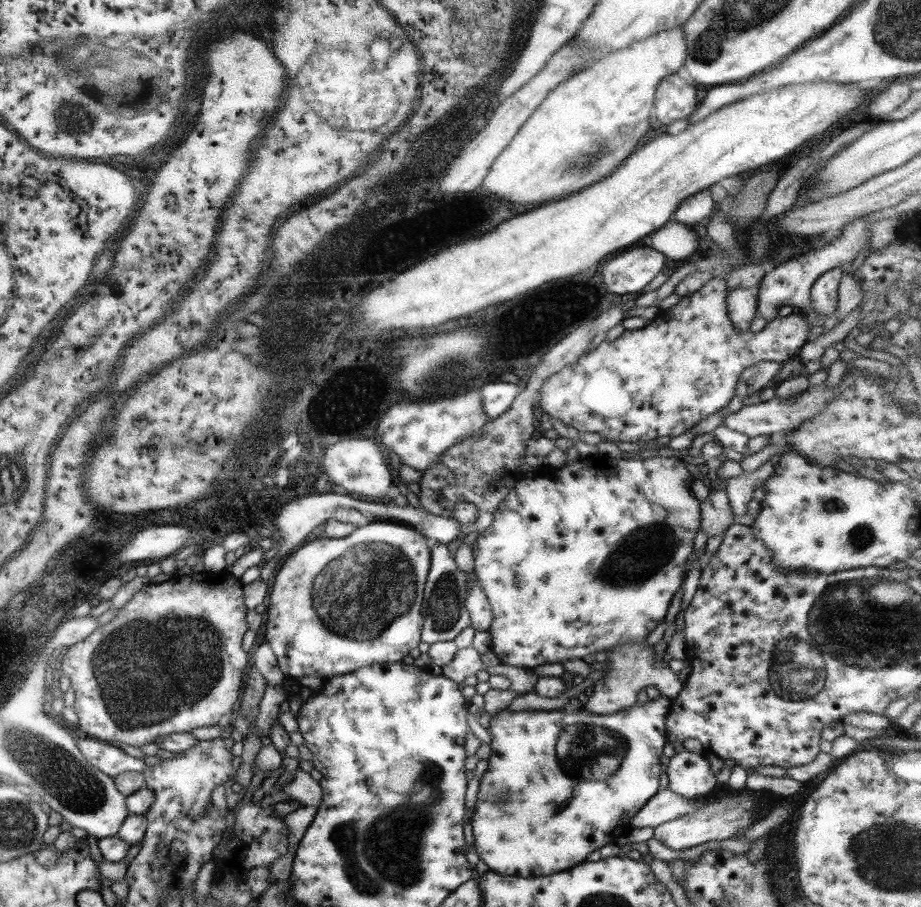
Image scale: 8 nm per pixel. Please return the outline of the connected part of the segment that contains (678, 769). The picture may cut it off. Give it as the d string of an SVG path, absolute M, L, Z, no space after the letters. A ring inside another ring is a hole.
M683 750L669 757L666 766L667 786L671 792L685 799L703 798L715 788L715 774L710 771L706 754Z

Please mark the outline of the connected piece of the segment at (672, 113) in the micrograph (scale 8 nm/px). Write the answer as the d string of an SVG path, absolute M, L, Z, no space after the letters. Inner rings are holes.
M676 73L665 76L657 85L652 106L652 120L661 124L671 124L673 120L683 120L697 106L697 92Z

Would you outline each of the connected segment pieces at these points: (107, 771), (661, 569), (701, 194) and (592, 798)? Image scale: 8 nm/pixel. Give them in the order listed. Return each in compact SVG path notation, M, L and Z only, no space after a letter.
M78 736L75 746L90 766L111 779L119 772L143 773L146 767L142 759L133 758L119 747L95 739Z
M653 454L653 458L643 460L619 458L619 462L617 458L615 462L579 459L572 463L564 463L553 476L543 478L538 475L534 477L522 475L515 480L513 488L509 488L505 498L497 505L491 524L472 542L474 556L472 572L481 582L481 588L493 613L491 625L487 630L490 636L490 650L500 662L531 670L542 664L560 664L567 659L589 660L616 644L642 641L663 622L670 600L683 581L685 561L692 551L695 533L700 528L701 495L699 486L693 486L693 479L680 458Z
M709 188L700 190L685 197L674 210L673 220L691 228L703 218L709 218L715 213Z
M660 696L648 700L643 705L638 703L611 714L594 715L582 707L571 713L566 713L562 708L554 711L536 711L524 707L521 711L502 710L495 716L488 717L486 731L489 734L490 755L487 761L486 771L479 782L473 786L476 798L471 818L471 830L473 832L475 852L481 862L487 865L488 871L505 876L547 876L553 872L562 872L574 865L586 861L586 856L605 845L615 844L617 838L625 837L631 831L629 822L631 818L649 801L659 789L659 772L661 770L659 756L662 754L665 744L665 715L669 710L669 699Z

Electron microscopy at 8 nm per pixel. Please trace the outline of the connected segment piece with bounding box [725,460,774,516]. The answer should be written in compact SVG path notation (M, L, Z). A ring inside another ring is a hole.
M767 460L751 474L742 472L737 477L725 479L726 495L732 514L735 516L745 514L747 502L752 499L754 486L760 482L765 482L773 474L773 470L774 465Z

